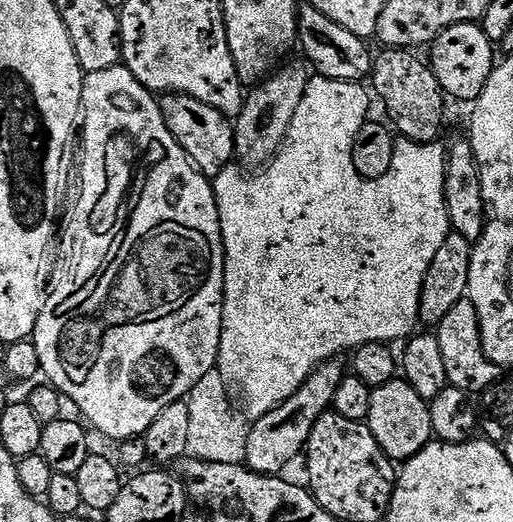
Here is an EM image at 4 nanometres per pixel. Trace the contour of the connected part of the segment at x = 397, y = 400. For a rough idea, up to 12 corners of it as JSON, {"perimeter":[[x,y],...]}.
{"perimeter":[[403,378],[372,388],[366,423],[393,462],[434,439],[429,401]]}

